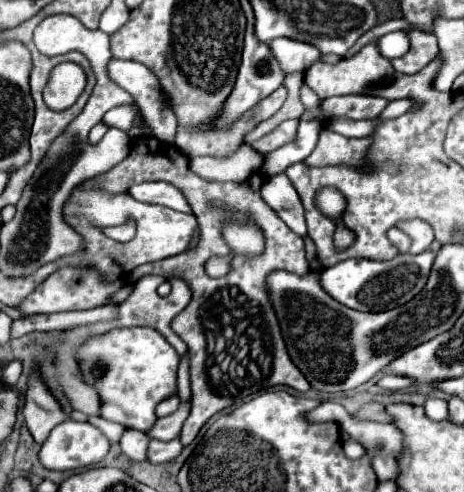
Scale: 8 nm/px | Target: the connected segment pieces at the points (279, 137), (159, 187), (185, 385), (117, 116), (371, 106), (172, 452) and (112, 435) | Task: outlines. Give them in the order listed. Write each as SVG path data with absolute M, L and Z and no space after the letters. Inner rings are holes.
M291 119L291 121L283 121L273 133L261 137L259 141L253 141L251 147L261 153L263 157L267 157L271 151L295 141L295 135L297 135L297 119Z
M147 182L134 185L131 188L133 188L132 194L137 198L137 201L155 203L155 205L171 207L171 209L177 209L177 211L183 211L183 213L191 213L191 207L183 199L181 191L173 189L169 183Z
M187 355L179 363L179 379L177 379L177 395L181 401L189 403L191 401L191 391L189 391L189 359Z
M121 105L121 107L113 107L111 111L107 111L103 117L103 123L107 127L117 127L117 129L129 133L133 127L133 121L137 117L139 117L137 105Z
M349 95L339 99L325 99L321 109L325 117L347 119L375 119L387 105L387 99L371 95Z
M151 439L149 443L149 463L157 465L157 463L167 463L173 461L179 453L181 453L183 445L179 439L173 441L159 441L159 439Z
M90 416L88 418L88 422L102 431L109 441L115 444L119 443L121 435L123 434L123 431L125 431L125 427L122 425L111 423L111 421L107 421L106 419L99 416Z

